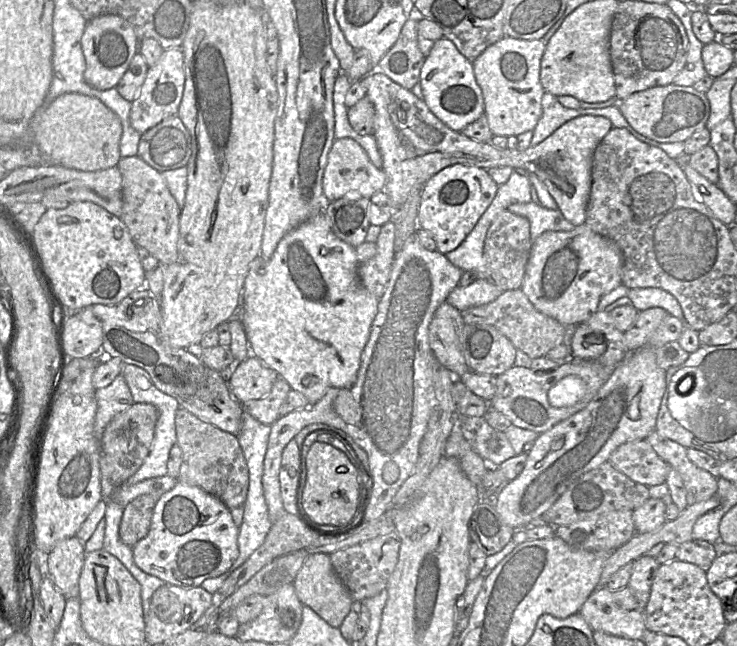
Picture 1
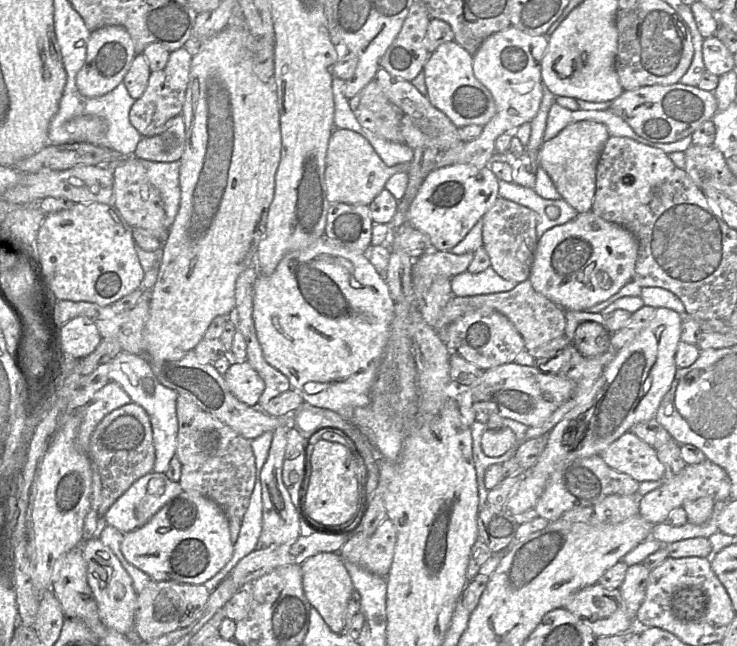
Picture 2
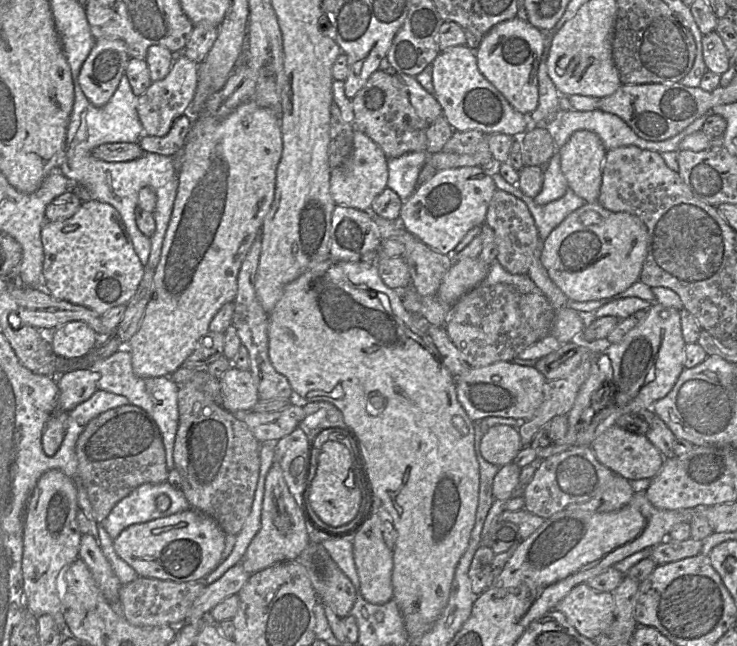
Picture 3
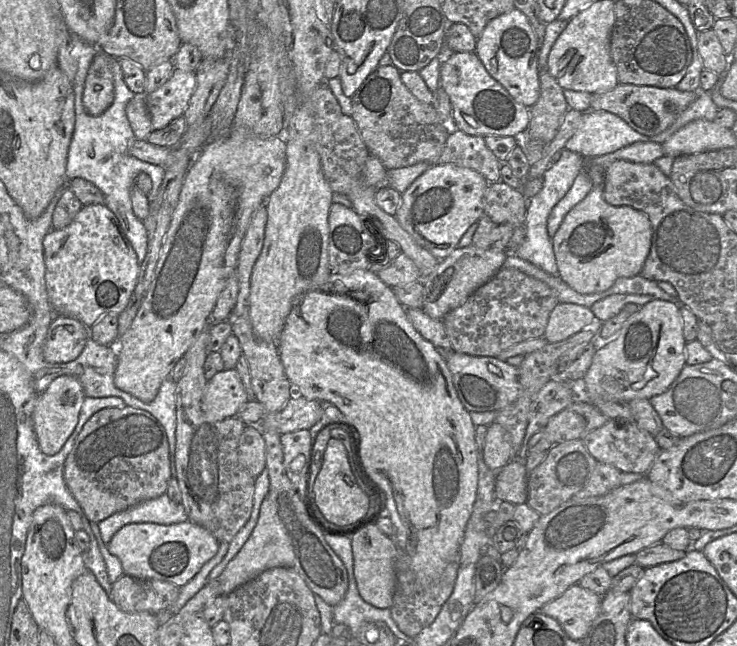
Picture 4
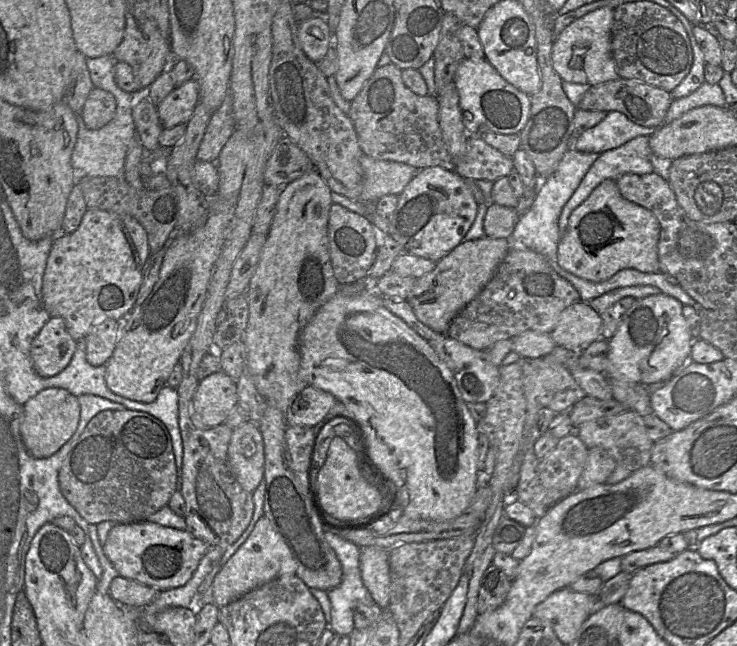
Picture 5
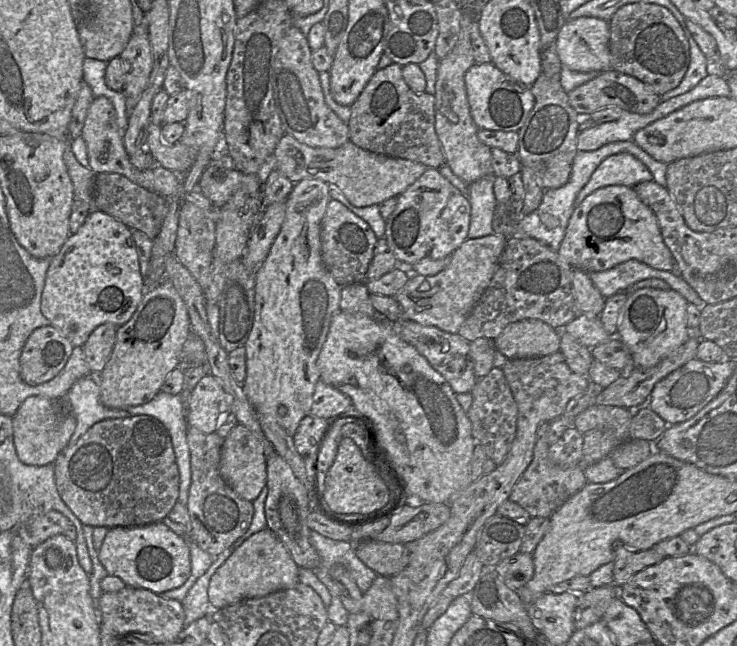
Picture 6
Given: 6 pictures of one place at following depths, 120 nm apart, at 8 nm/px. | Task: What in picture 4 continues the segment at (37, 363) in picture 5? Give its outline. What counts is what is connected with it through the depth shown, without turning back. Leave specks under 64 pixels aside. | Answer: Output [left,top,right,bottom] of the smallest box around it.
[43,314,89,363]

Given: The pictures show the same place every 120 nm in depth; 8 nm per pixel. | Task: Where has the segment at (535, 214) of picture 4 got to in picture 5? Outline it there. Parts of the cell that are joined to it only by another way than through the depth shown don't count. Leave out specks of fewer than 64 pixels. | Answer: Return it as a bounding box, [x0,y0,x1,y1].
[511,149,599,261]

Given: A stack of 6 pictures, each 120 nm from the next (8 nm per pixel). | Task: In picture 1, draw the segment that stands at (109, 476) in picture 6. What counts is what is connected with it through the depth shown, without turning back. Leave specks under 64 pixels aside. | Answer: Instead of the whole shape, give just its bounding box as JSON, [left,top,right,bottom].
[99,402,158,487]

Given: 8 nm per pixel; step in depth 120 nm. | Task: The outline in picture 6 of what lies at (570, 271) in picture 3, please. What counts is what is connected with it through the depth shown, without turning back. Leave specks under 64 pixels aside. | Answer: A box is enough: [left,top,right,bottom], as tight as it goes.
[557,185,674,273]

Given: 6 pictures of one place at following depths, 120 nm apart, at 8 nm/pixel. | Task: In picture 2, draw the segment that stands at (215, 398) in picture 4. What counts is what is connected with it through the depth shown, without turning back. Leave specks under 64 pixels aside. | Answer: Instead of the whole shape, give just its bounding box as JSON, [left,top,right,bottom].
[224,361,265,407]

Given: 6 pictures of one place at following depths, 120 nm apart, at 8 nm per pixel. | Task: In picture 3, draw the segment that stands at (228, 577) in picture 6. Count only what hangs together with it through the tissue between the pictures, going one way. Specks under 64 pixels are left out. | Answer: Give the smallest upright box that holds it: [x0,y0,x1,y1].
[241,456,311,575]

